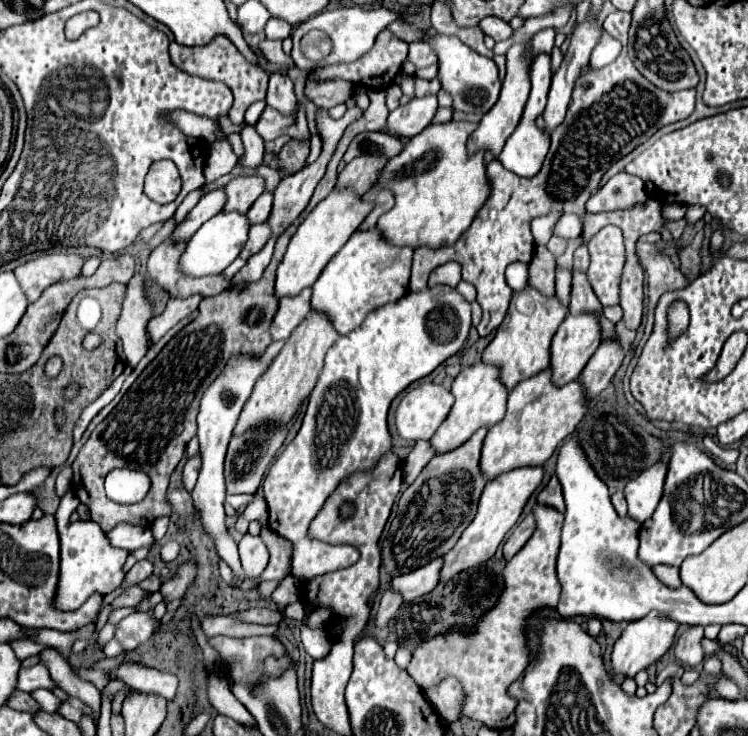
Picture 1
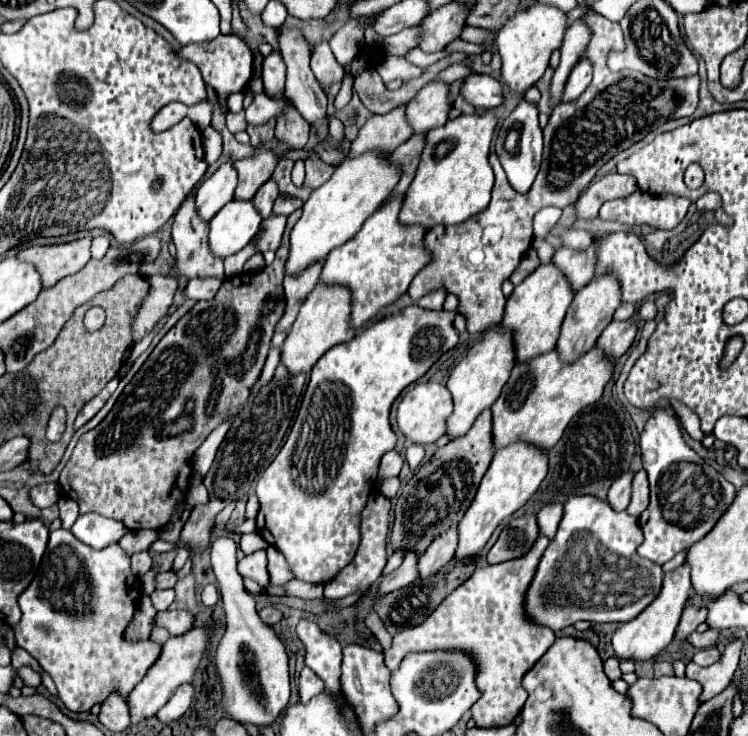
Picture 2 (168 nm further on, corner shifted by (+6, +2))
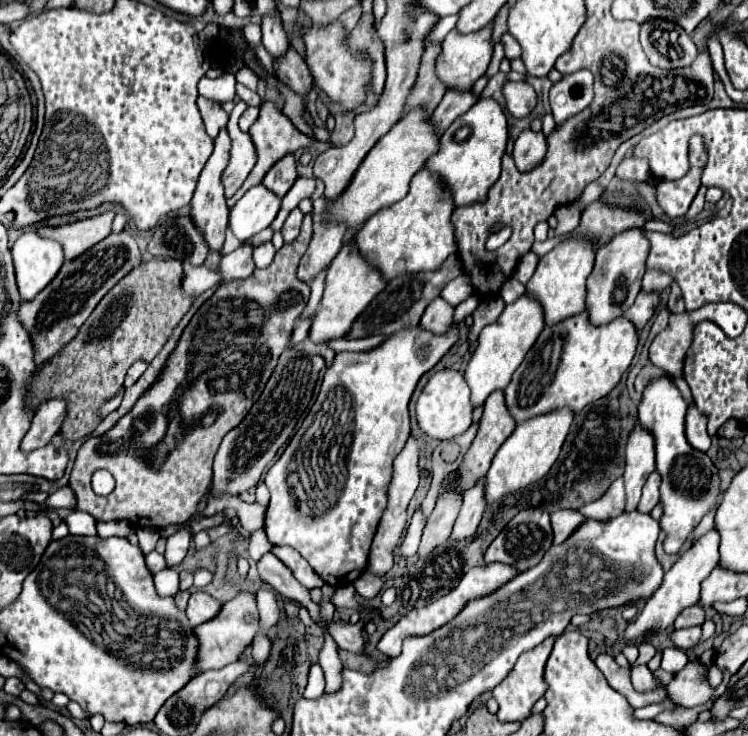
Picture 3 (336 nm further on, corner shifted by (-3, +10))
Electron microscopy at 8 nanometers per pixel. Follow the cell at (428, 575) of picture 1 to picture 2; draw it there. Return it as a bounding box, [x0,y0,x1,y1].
[419,526,457,578]

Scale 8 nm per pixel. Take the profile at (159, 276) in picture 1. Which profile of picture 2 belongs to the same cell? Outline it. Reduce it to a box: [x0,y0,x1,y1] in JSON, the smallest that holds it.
[173,188,223,278]

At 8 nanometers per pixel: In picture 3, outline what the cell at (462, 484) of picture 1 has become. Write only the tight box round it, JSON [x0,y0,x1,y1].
[438,390,516,494]

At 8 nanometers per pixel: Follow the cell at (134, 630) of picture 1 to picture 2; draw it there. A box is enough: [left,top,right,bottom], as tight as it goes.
[155,608,195,636]

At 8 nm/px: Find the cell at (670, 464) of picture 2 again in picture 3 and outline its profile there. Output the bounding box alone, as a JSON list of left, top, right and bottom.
[638,376,722,554]

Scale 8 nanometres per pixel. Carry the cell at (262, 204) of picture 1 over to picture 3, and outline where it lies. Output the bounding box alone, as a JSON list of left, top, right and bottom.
[262,154,298,198]

